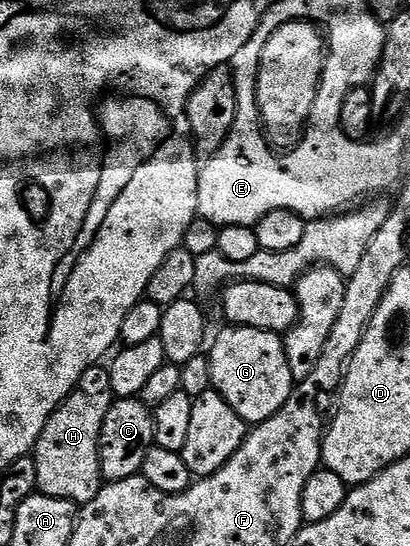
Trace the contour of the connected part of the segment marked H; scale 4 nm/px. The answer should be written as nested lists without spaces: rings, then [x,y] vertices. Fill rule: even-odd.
[[[95,366],[87,370],[80,378],[80,382],[71,390],[68,399],[51,414],[32,449],[38,479],[37,491],[41,495],[64,498],[79,506],[92,502],[92,498],[96,498],[96,494],[102,489],[104,483],[98,457],[98,443],[104,426],[104,418],[108,418],[108,410],[114,404],[115,399],[109,367]]]

